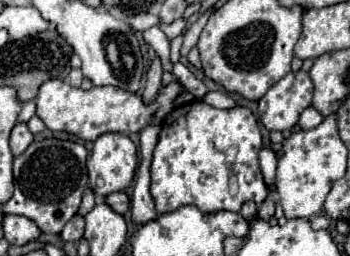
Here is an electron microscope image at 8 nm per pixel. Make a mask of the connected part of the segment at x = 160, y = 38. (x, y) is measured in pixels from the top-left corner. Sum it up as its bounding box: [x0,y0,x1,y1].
[144,27,172,71]

